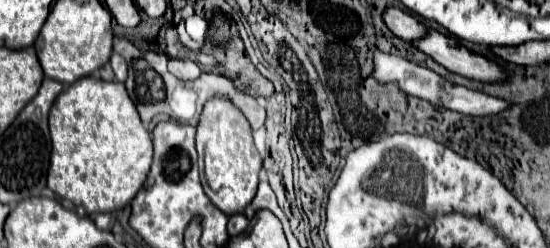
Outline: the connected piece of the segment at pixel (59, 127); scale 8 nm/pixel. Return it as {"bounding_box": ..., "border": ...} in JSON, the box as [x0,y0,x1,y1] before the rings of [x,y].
{"bounding_box":[47,77,153,213],"border":[[[83,77],[75,81],[55,99],[49,111],[49,131],[52,151],[47,187],[63,199],[65,197],[73,199],[73,203],[81,205],[87,213],[95,213],[95,211],[111,213],[117,211],[119,207],[123,209],[127,203],[131,203],[131,199],[145,183],[153,157],[153,143],[123,83],[117,81],[109,83],[93,77]]]}

